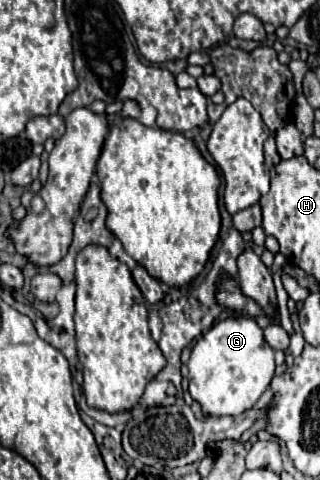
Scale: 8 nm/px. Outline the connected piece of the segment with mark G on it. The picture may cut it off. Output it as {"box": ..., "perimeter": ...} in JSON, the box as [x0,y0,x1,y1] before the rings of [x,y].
{"box":[187,317,275,417],"perimeter":[[[229,317],[215,323],[195,343],[187,367],[189,393],[193,401],[201,405],[201,411],[207,417],[241,415],[247,409],[253,409],[275,373],[273,349],[263,339],[263,329],[255,323],[255,319],[249,317]]]}

